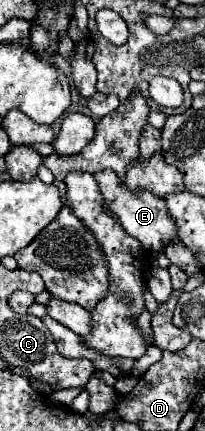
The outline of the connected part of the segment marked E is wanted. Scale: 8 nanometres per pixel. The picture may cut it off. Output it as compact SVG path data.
M110 170L96 172L94 180L104 196L104 204L118 216L120 226L130 236L134 236L142 242L142 248L146 252L160 252L164 248L164 242L168 242L176 236L176 224L174 224L174 220L170 220L170 214L168 214L162 198L152 196L152 192L128 192L128 188L124 188L122 180Z

